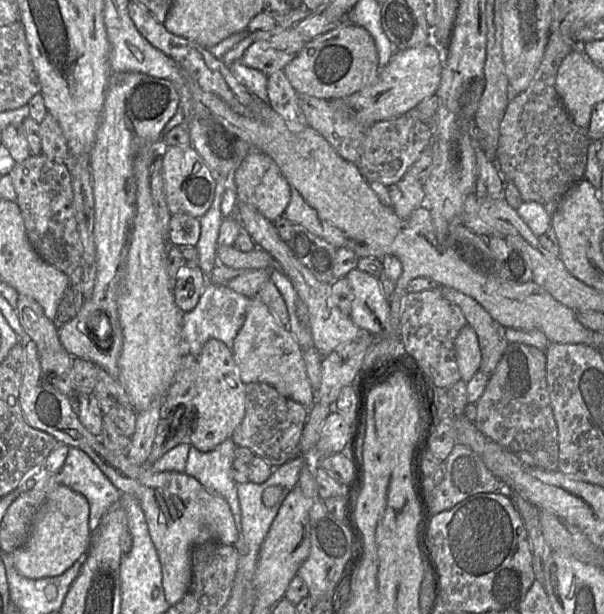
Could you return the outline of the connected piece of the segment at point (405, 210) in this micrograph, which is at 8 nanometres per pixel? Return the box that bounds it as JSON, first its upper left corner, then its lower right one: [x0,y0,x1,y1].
[388,176,424,219]

